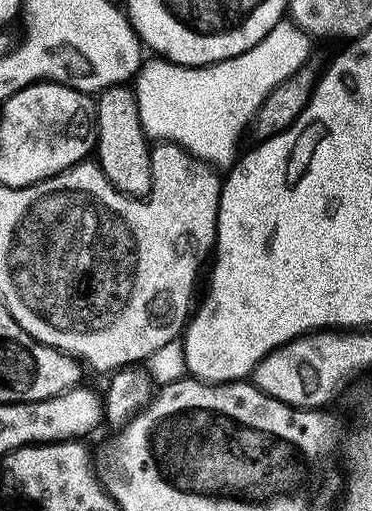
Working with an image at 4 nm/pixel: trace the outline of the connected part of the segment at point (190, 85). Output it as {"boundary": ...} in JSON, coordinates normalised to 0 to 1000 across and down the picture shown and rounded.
{"boundary":[[[782,37],[750,39],[672,98],[640,106],[629,114],[608,114],[583,125],[548,125],[540,133],[495,133],[487,125],[460,125],[438,114],[398,114],[379,123],[371,147],[360,157],[360,178],[371,200],[371,223],[382,231],[387,260],[411,276],[476,282],[497,290],[516,305],[530,305],[556,321],[602,333],[637,311],[634,280],[645,264],[688,233],[688,219],[710,194],[769,153],[780,153],[804,133],[831,123],[828,108],[839,102],[841,80]]]}

